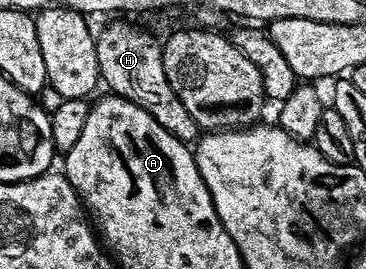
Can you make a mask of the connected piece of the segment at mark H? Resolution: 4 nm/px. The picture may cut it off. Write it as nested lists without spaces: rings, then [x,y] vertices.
[[[108,24],[96,36],[96,53],[98,54],[100,79],[105,85],[108,83],[112,87],[109,89],[115,95],[126,98],[130,102],[134,102],[142,110],[146,110],[146,114],[150,114],[150,118],[154,118],[154,122],[158,122],[158,126],[170,130],[170,134],[174,134],[174,138],[192,142],[201,135],[202,129],[190,116],[189,111],[182,106],[177,94],[174,94],[173,87],[166,80],[166,73],[162,66],[162,44],[159,39],[156,41],[154,37],[147,36],[144,32],[135,32],[132,28],[119,28],[116,24]]]

